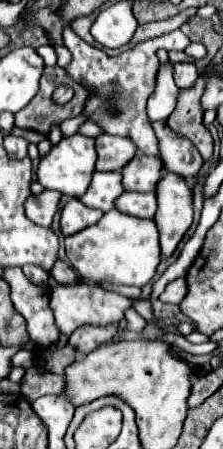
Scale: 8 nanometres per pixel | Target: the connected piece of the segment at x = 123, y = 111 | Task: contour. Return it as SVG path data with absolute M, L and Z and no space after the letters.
M65 25L63 43L73 55L73 61L67 67L67 73L73 77L73 81L81 83L91 91L83 109L83 115L87 117L87 121L99 125L105 133L129 137L145 155L159 155L157 139L155 139L151 121L145 113L145 103L147 103L147 97L153 93L155 71L159 67L159 59L155 53L157 49L183 51L189 45L189 37L177 29L167 35L141 41L133 49L127 49L117 57L109 57L101 49L85 43L69 25Z

